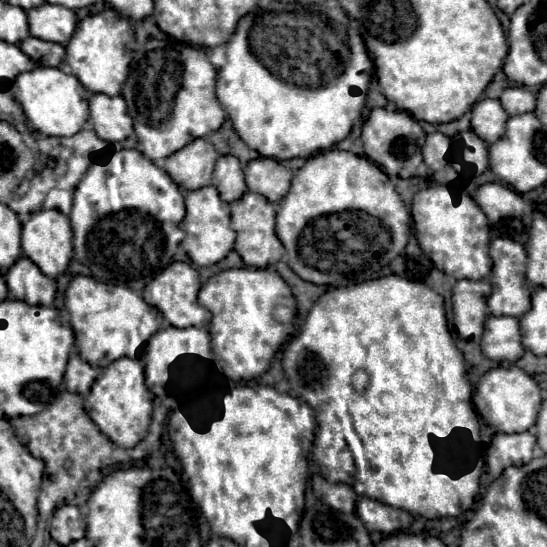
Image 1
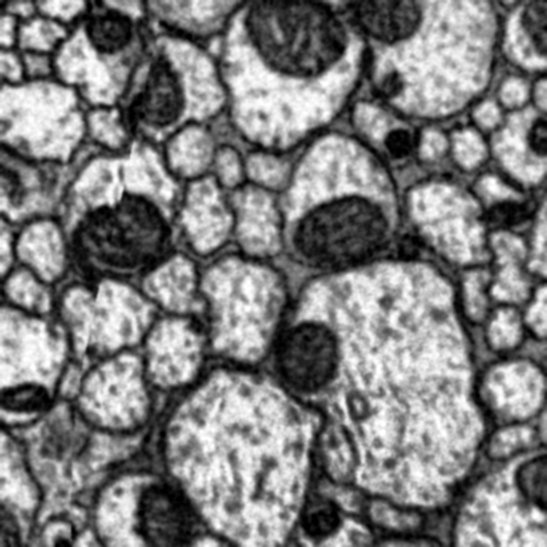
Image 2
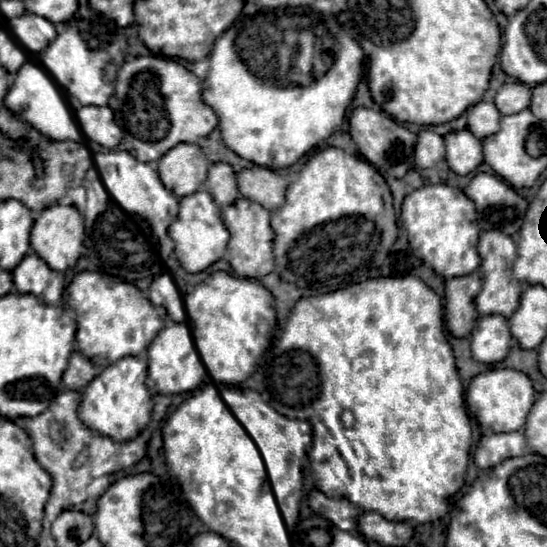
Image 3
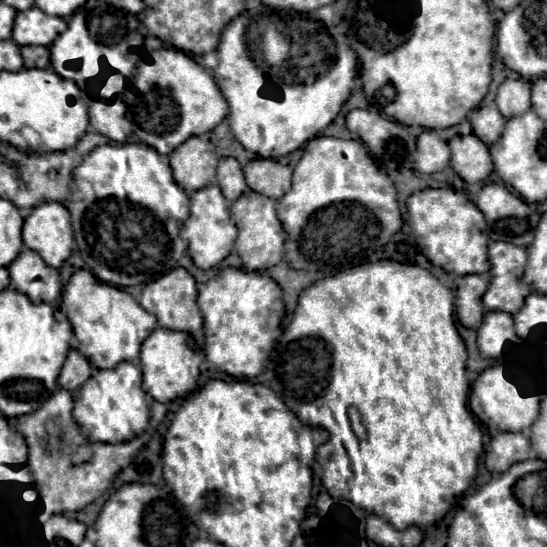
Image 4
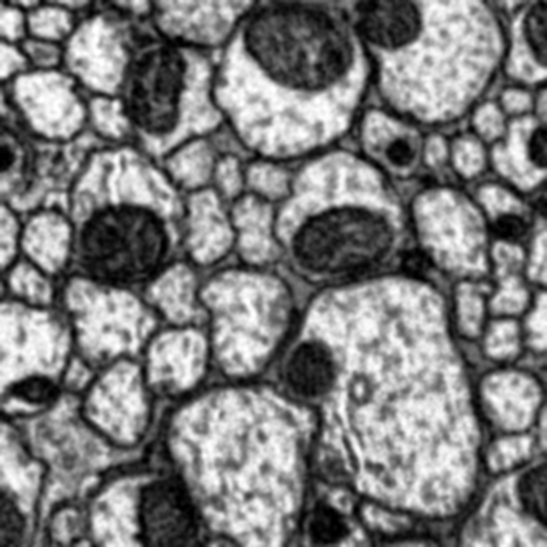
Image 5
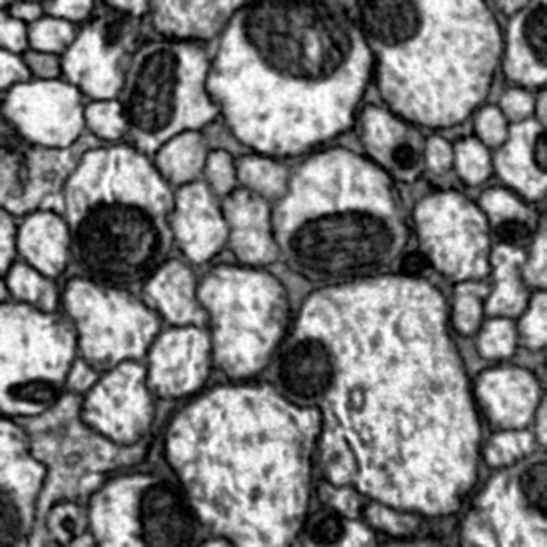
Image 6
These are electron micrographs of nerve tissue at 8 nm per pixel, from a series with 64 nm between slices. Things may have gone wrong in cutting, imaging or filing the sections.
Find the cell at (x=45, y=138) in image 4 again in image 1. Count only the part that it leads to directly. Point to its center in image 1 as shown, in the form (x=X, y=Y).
(x=55, y=103)

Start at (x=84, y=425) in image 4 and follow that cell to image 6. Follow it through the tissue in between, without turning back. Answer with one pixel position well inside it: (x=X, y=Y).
(x=118, y=407)

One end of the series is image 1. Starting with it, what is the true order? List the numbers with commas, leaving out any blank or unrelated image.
1, 5, 6, 3, 2, 4

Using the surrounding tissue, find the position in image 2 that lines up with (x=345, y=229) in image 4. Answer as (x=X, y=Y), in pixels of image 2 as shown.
(x=347, y=226)

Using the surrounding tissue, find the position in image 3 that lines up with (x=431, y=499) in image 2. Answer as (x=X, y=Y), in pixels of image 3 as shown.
(x=424, y=511)

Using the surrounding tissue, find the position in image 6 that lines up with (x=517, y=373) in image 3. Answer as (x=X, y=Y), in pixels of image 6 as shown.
(x=524, y=370)

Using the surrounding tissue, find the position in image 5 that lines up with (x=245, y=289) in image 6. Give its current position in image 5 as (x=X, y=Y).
(x=247, y=290)

